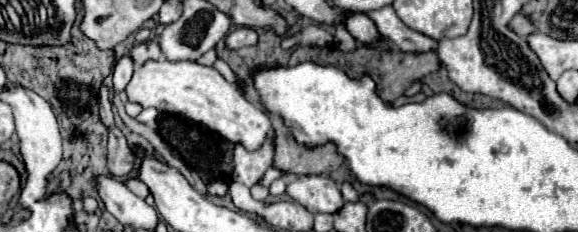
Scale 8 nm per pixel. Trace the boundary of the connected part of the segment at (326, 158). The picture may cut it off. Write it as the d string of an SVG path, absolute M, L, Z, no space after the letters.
M269 116L275 132L275 166L295 174L329 174L337 170L345 158L333 142L321 146L305 146L295 140L281 116Z

